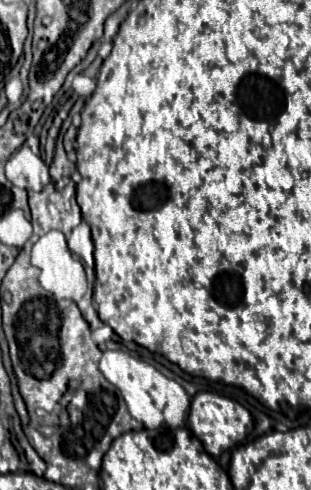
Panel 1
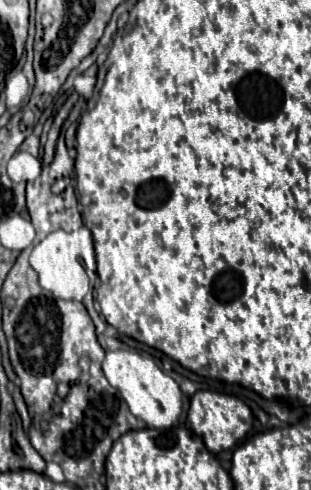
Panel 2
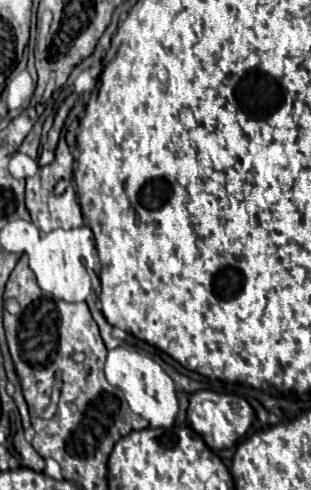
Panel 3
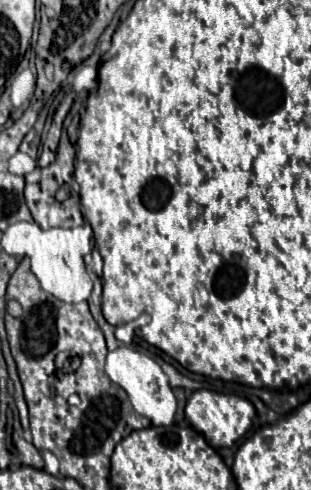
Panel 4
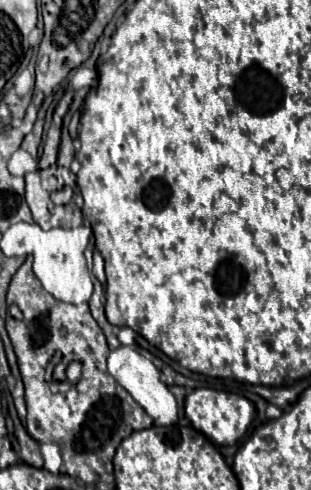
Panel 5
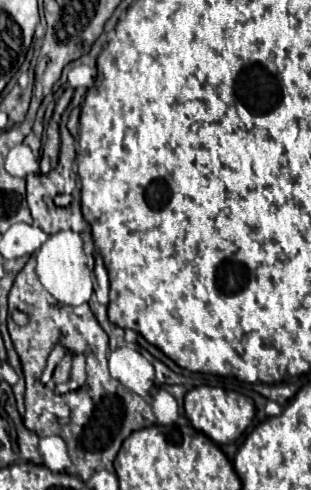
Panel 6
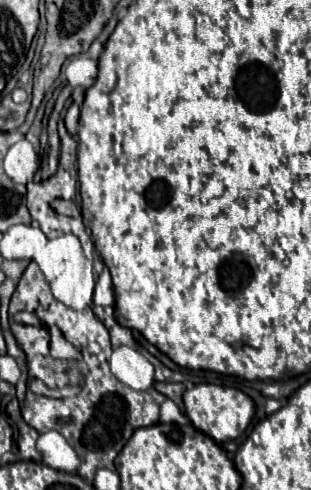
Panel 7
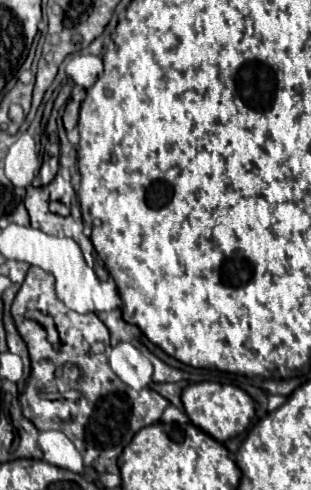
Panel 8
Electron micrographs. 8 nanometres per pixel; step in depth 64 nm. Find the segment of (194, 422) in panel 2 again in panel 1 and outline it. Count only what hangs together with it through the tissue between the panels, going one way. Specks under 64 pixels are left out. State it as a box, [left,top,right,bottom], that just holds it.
[188,392,254,456]

